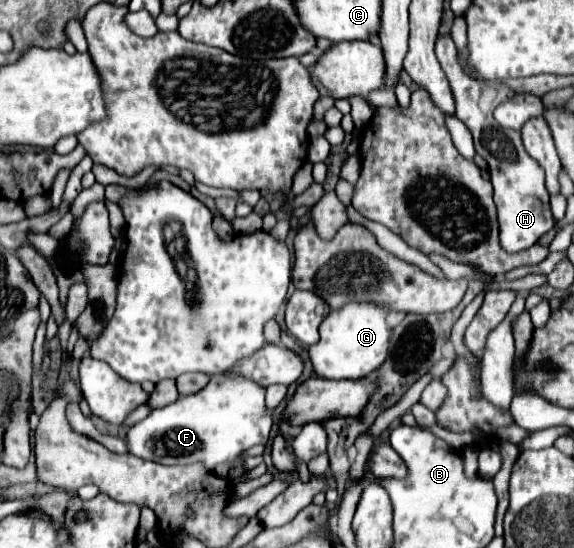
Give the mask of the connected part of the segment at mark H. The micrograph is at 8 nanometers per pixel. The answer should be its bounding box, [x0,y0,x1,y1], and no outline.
[435,36,555,252]

